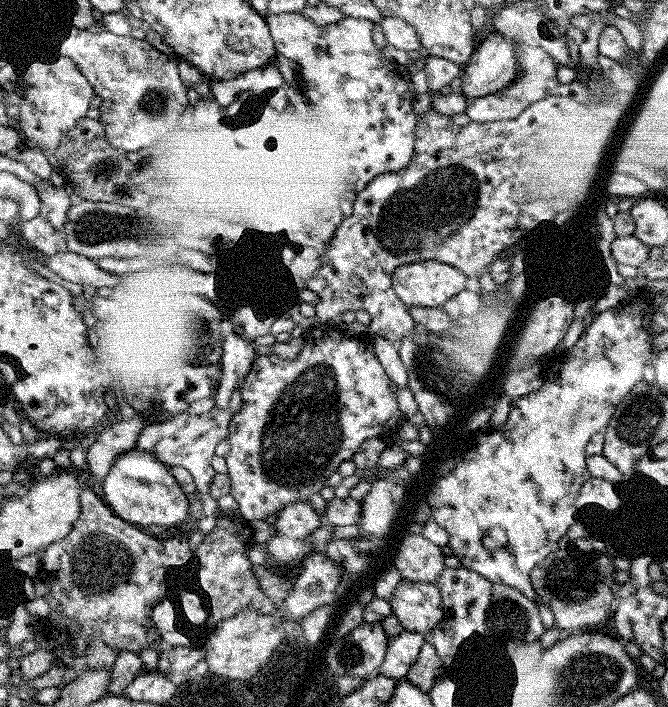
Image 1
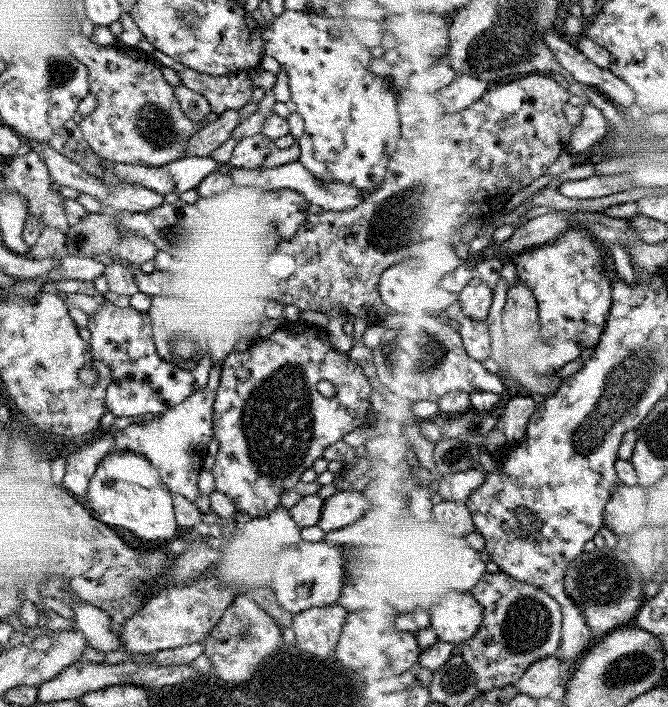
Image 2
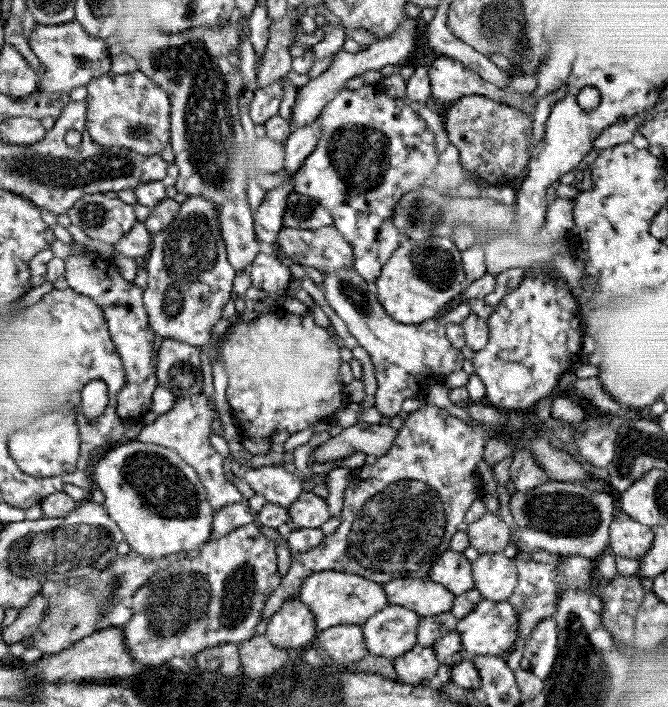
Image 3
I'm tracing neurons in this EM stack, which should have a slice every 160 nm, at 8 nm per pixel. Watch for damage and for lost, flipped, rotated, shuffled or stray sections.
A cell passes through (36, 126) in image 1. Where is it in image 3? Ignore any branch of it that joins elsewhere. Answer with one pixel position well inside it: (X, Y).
(72, 57)

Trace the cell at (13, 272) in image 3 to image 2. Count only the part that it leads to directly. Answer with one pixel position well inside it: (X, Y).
(13, 210)

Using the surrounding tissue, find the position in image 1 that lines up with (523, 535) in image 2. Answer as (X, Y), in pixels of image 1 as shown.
(495, 528)

